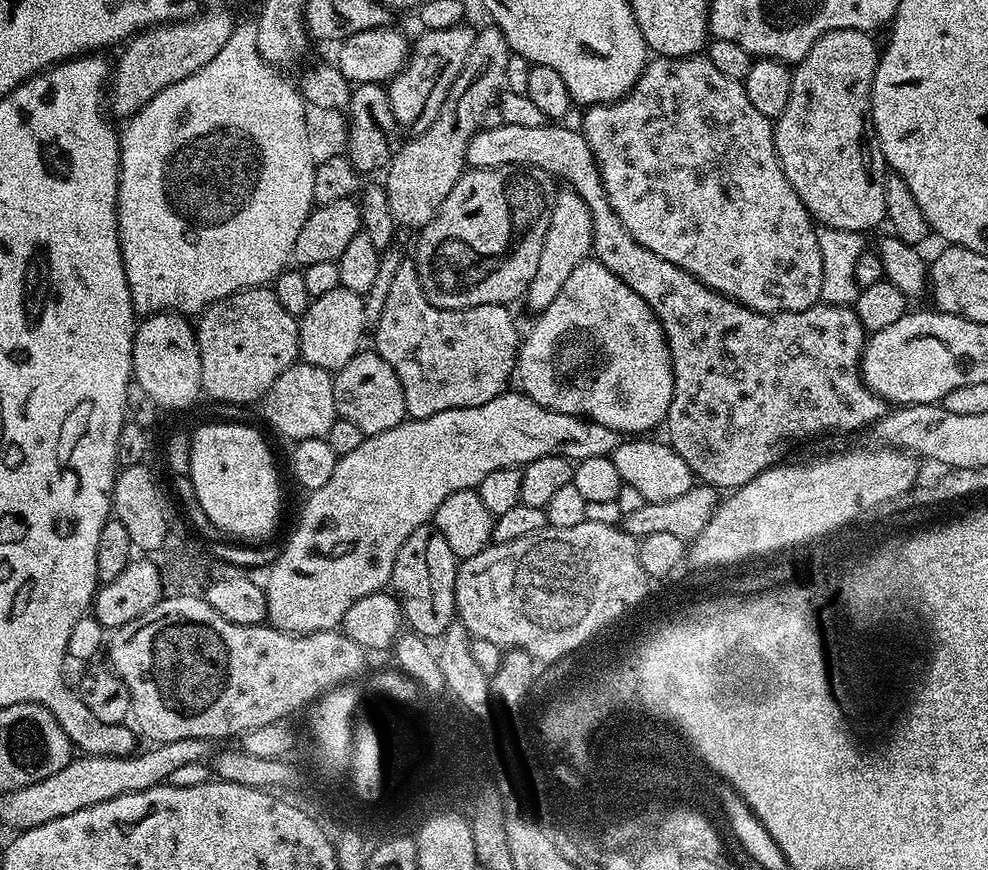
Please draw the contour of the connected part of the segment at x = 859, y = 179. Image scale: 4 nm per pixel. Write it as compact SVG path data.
M839 28L833 32L827 32L824 36L818 37L814 46L810 46L810 54L802 58L799 64L792 68L792 85L790 86L790 102L786 102L786 110L782 110L780 116L775 117L774 131L772 137L776 143L776 156L780 159L782 170L794 186L798 198L806 206L806 210L811 214L813 221L817 225L826 228L837 228L838 230L850 230L868 234L871 228L876 228L879 224L883 225L886 220L886 186L884 178L886 175L886 165L884 155L880 149L880 142L876 139L875 131L870 130L870 109L872 106L872 83L876 73L876 62L878 59L878 44L872 41L873 37L867 32L859 32L853 28Z

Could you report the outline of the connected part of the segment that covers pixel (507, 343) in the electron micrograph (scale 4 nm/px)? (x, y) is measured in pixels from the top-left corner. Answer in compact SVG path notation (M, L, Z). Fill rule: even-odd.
M404 258L386 293L386 303L382 314L374 322L376 344L374 350L386 358L390 370L398 374L402 382L402 394L406 398L406 410L413 420L430 418L430 414L442 414L451 408L482 406L502 393L509 391L514 380L516 357L518 355L518 336L516 324L512 321L509 309L503 304L470 306L469 308L436 308L426 298L422 290L420 275L415 259Z

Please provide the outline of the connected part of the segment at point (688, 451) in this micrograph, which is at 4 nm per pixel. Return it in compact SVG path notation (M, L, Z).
M545 122L538 126L510 126L503 123L496 128L483 127L474 134L474 138L470 138L470 146L466 150L466 164L469 169L496 168L499 164L519 164L540 168L549 176L572 188L582 198L582 202L586 202L594 226L592 252L595 259L600 260L602 266L606 266L606 270L610 270L615 276L622 278L622 282L626 282L626 286L630 286L630 290L634 290L634 294L638 294L638 298L642 298L646 302L646 306L650 306L650 310L656 315L657 322L662 326L664 337L668 343L668 353L672 359L672 373L674 374L674 394L666 421L666 429L668 428L666 440L672 445L673 450L682 454L686 466L690 466L693 477L699 483L708 484L717 490L735 490L753 480L758 474L765 472L767 468L781 463L783 456L780 455L783 454L788 440L808 440L811 436L822 435L823 432L854 432L858 428L866 427L867 424L868 427L875 425L876 421L885 415L886 401L867 388L864 385L864 379L860 377L860 359L864 353L866 333L862 322L851 307L821 302L801 312L756 312L753 308L742 306L737 300L731 300L728 296L722 295L721 292L708 288L697 276L692 276L686 270L674 266L674 262L666 262L666 258L658 258L658 254L654 254L654 250L646 250L646 246L642 246L636 241L622 226L618 214L614 214L614 206L610 206L610 202L606 198L606 190L600 177L600 165L597 164L583 131L576 129L575 132L572 128L563 128L562 125L551 124L551 122Z

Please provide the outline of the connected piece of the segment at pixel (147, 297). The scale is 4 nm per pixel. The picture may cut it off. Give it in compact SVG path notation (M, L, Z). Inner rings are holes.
M237 23L232 29L232 37L226 42L226 46L222 46L222 50L218 50L218 54L214 54L214 58L210 58L210 62L206 62L206 66L202 66L202 70L194 70L194 74L190 74L190 78L182 78L182 82L166 86L166 90L162 90L154 98L150 98L150 102L146 102L146 106L142 106L127 121L128 124L119 133L120 137L120 185L118 186L118 194L116 195L116 233L120 236L120 253L122 254L122 262L126 270L126 278L128 279L128 289L132 295L132 305L136 308L137 313L141 317L152 316L156 312L178 312L181 314L199 314L216 300L226 298L235 292L241 292L247 288L259 288L267 285L275 280L278 273L285 271L286 265L292 260L292 251L294 250L294 242L298 238L298 233L302 231L302 226L306 222L306 218L312 212L314 207L314 170L317 163L310 156L308 142L306 142L306 114L304 108L306 101L298 91L295 83L291 84L287 80L287 75L281 74L273 65L268 64L262 58L262 54L258 54L258 30L255 23L248 24Z

